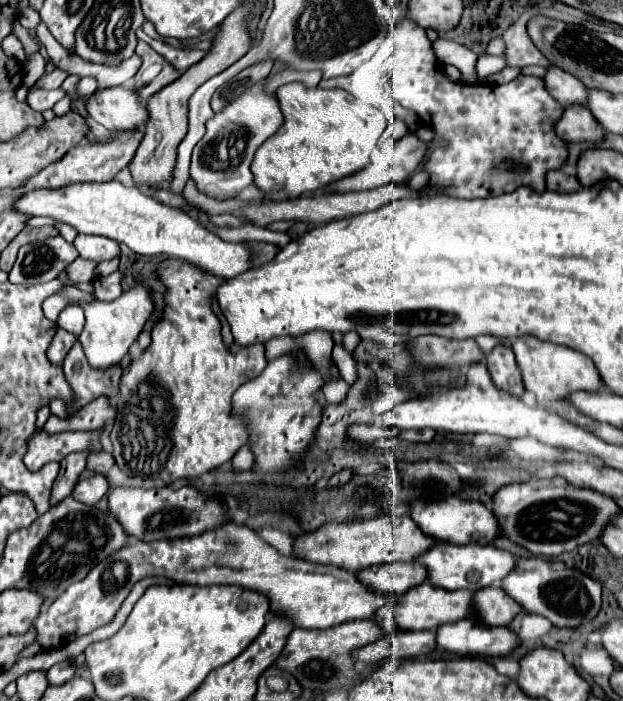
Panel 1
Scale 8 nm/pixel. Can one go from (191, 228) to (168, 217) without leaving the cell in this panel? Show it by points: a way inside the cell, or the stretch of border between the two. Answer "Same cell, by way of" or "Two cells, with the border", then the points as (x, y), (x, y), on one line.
Same cell, by way of (179, 222)

